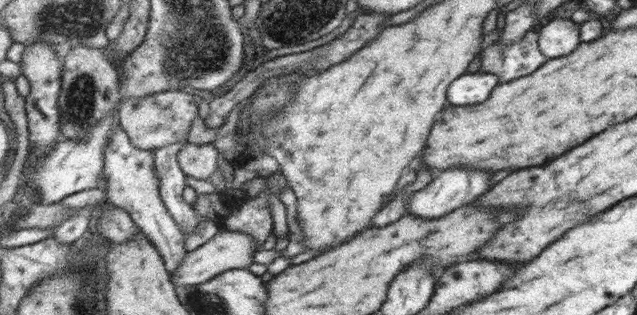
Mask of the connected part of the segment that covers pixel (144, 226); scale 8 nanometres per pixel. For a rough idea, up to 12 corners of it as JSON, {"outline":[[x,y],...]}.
{"outline":[[120,125],[105,158],[107,204],[127,210],[170,275],[184,236],[158,196],[154,150]]}

